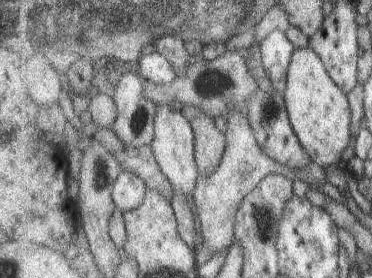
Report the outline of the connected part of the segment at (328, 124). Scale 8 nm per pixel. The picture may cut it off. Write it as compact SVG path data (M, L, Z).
M312 47L298 48L295 53L289 88L284 93L291 111L291 118L300 139L319 167L332 167L344 163L344 153L353 143L352 105L348 92L332 77L327 62Z

